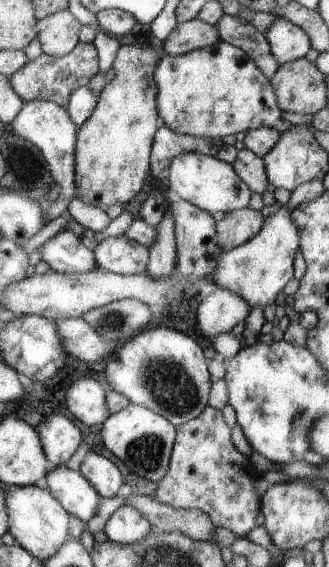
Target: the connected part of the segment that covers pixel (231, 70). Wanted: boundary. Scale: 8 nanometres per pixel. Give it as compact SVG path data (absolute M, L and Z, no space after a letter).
M218 41L212 46L179 56L165 54L154 73L154 79L158 91L158 113L162 121L175 132L222 140L226 135L236 135L239 131L247 132L259 127L274 128L282 133L294 126L283 120L283 111L278 105L277 94L269 77L247 52L240 51L234 44Z

